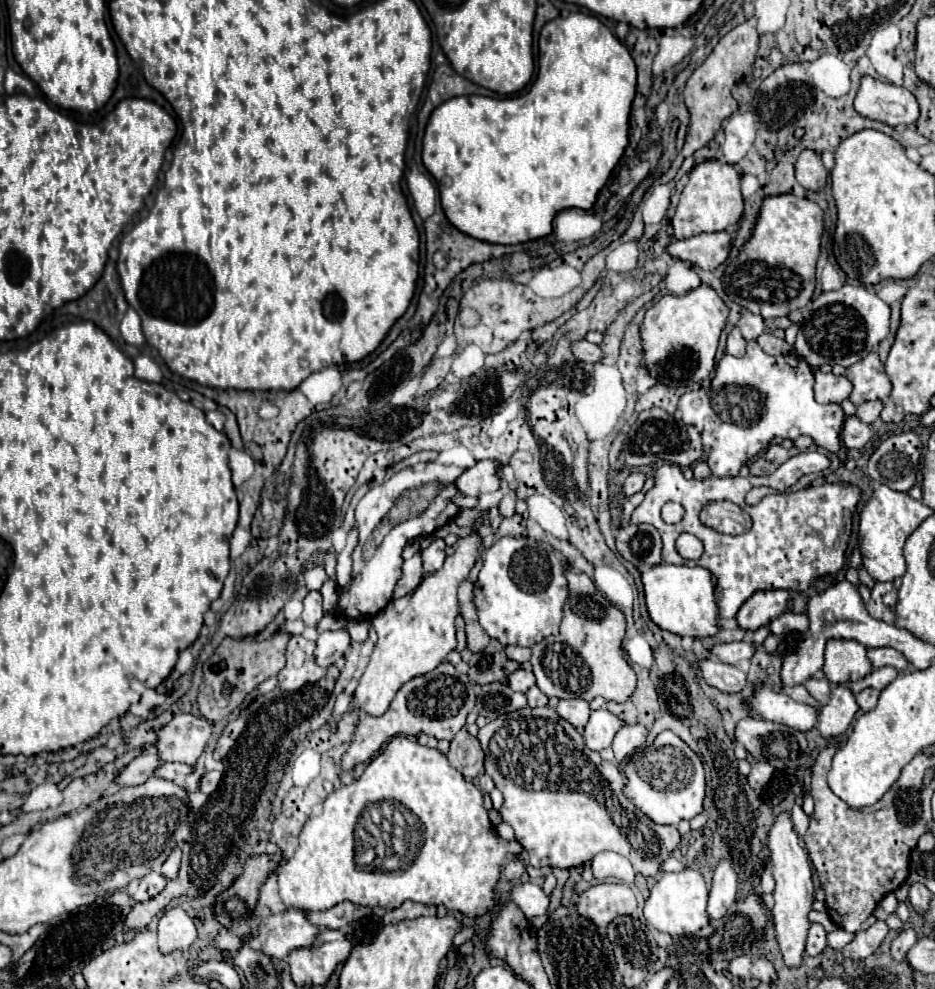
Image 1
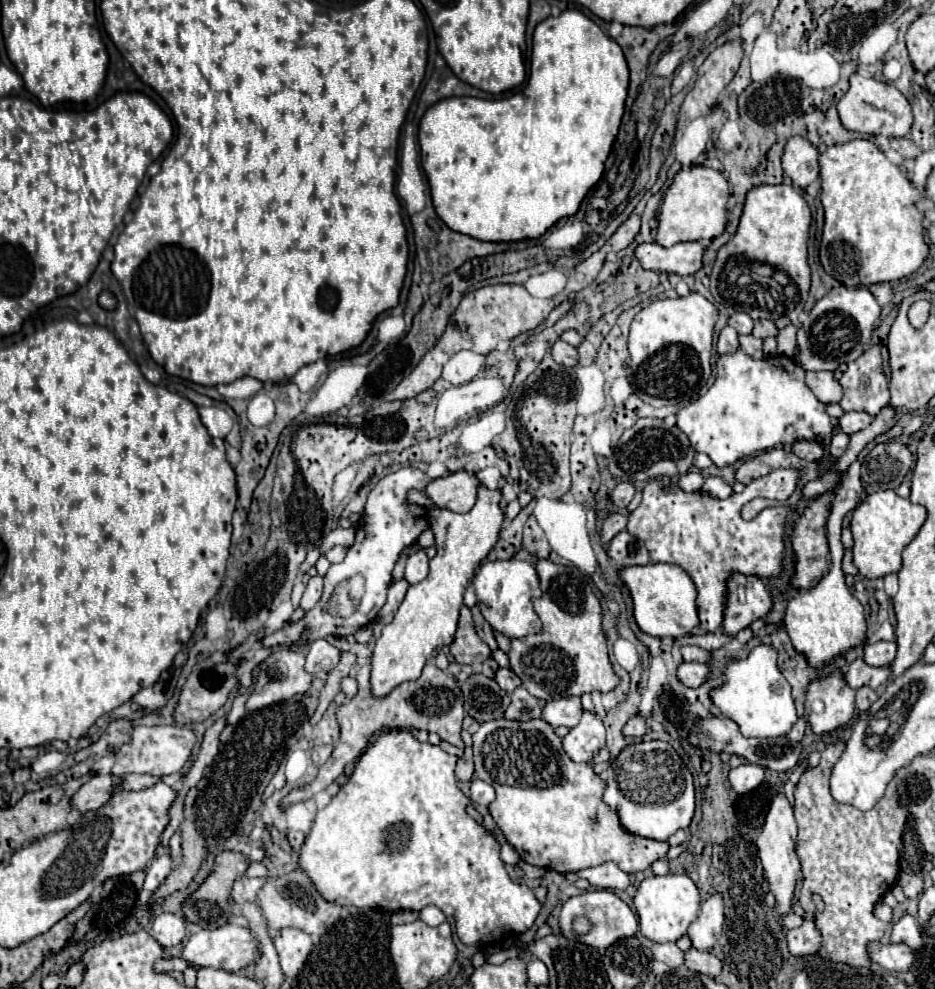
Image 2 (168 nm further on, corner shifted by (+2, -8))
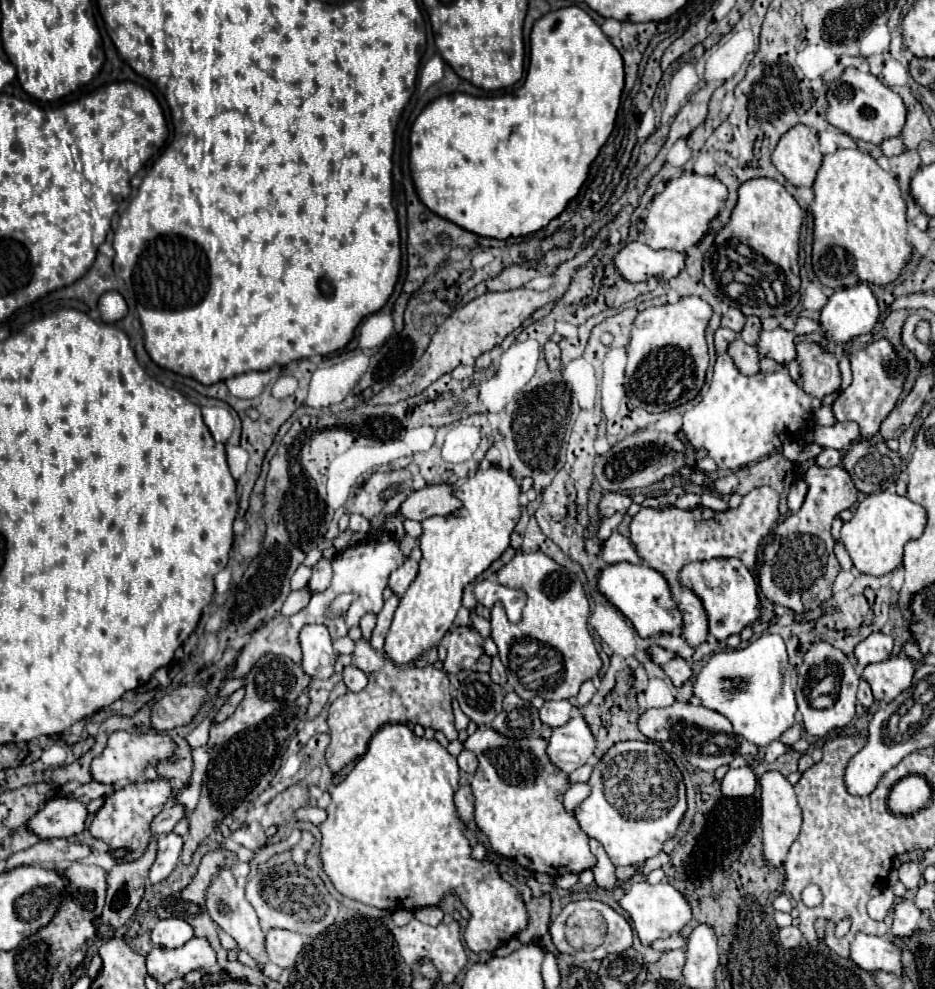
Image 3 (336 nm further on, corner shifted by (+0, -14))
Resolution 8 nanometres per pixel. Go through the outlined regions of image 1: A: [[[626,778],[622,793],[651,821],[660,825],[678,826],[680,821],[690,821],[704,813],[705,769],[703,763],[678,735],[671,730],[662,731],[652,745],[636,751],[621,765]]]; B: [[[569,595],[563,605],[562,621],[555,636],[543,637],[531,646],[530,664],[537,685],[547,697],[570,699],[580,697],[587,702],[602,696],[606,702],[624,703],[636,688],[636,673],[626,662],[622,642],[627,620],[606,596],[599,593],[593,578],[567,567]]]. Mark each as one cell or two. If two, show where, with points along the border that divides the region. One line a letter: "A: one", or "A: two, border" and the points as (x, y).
A: one
B: one

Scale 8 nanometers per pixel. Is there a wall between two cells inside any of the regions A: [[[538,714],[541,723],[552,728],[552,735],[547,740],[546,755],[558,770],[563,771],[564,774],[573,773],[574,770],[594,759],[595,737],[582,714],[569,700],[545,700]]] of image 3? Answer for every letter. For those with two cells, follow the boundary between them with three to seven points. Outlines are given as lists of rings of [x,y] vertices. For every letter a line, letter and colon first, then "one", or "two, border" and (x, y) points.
A: two, border (575, 708), (567, 722), (552, 728)

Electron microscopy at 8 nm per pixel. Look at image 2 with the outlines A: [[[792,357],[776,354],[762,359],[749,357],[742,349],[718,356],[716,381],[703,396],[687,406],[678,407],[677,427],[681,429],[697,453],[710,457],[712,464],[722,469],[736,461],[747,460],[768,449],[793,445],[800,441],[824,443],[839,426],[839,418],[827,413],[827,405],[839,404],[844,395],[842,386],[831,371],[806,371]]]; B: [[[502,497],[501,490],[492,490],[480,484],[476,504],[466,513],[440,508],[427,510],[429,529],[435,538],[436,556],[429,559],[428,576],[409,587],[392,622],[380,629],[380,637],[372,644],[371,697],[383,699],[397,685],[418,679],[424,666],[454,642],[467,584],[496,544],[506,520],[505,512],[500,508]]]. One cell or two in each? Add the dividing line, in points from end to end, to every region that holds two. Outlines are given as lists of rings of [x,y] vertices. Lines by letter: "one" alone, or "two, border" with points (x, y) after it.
A: two, border (807, 372), (804, 376), (805, 384), (826, 406)
B: one

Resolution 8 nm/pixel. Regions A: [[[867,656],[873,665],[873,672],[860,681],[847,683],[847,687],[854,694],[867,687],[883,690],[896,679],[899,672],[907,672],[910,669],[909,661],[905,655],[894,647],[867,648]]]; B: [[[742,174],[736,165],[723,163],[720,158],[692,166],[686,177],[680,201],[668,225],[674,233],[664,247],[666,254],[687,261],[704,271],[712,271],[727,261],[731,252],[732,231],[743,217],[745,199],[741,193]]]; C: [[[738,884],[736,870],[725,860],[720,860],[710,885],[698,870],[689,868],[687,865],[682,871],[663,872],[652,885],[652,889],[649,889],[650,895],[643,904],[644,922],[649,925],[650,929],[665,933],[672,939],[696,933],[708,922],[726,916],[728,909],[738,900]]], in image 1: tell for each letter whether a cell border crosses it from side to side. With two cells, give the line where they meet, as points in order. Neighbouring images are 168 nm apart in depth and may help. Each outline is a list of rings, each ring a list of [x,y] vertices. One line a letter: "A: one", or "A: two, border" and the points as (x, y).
A: two, border (873, 668), (891, 665), (898, 672)
B: two, border (731, 231), (700, 232), (681, 239), (671, 237)
C: two, border (709, 885), (705, 907), (706, 916), (709, 921)

